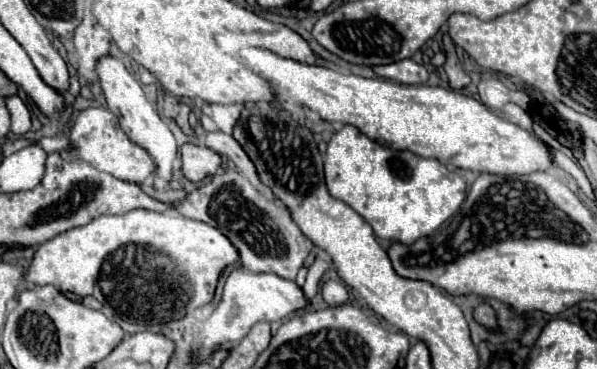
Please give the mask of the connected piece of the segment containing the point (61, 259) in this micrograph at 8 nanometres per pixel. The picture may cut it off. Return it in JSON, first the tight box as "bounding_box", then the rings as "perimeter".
{"bounding_box":[25,209,239,327],"perimeter":[[[133,209],[125,215],[101,215],[83,227],[69,229],[45,241],[35,251],[25,279],[35,285],[49,283],[63,293],[71,291],[79,297],[93,295],[103,305],[111,305],[123,321],[147,327],[169,323],[171,319],[181,319],[185,313],[211,303],[221,271],[237,261],[239,251],[223,233],[219,233],[219,229],[201,221],[187,219],[175,211],[157,213],[147,209]]]}

